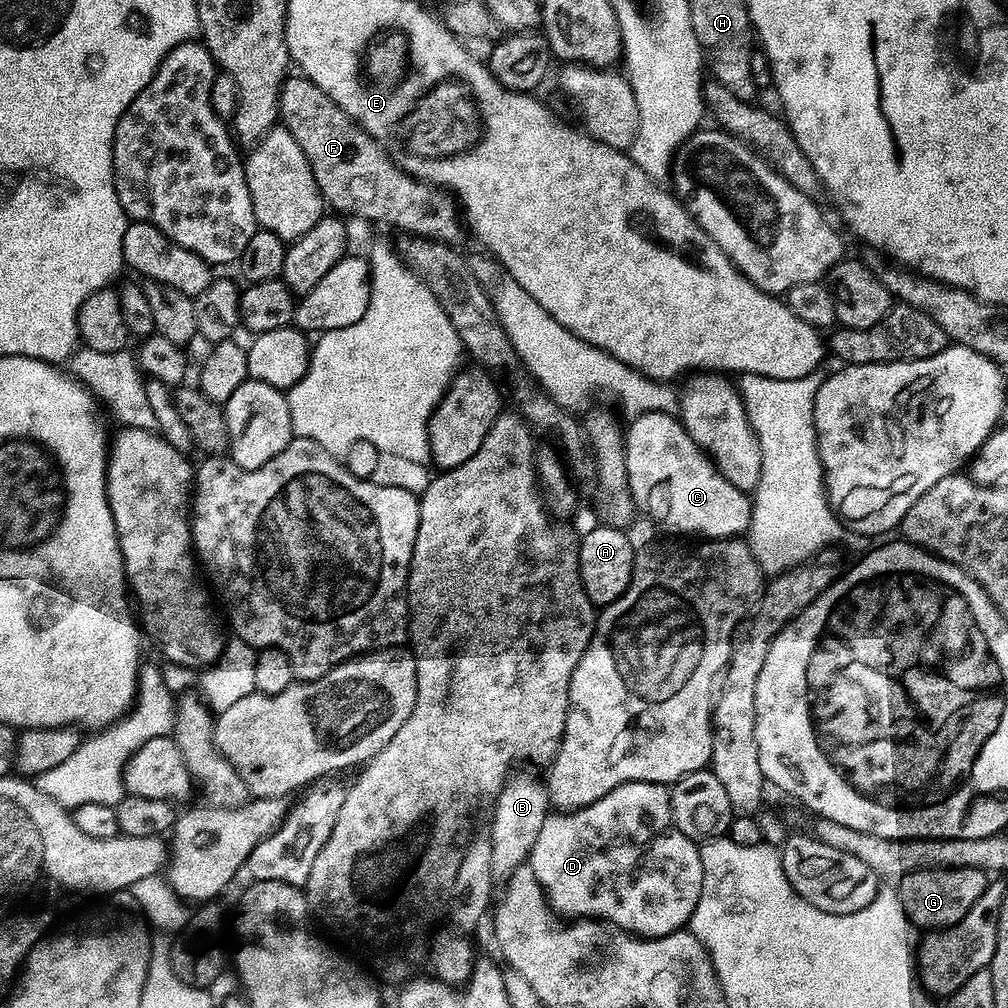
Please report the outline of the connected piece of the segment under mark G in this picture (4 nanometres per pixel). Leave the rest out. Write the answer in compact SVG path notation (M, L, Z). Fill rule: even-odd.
M927 868L899 877L898 891L904 913L920 930L948 928L957 924L965 914L982 898L988 889L989 877L977 868Z

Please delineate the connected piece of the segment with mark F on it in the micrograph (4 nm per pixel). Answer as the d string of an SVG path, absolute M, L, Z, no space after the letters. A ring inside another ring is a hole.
M292 74L285 79L280 87L279 119L283 127L294 134L298 146L302 146L302 154L306 154L310 162L320 195L333 213L389 224L392 228L401 228L404 234L439 240L449 246L459 245L459 240L466 236L457 201L435 184L425 184L403 172L388 157L384 147L359 128L307 76Z

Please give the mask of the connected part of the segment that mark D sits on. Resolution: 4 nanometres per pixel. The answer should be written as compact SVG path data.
M635 780L629 784L618 786L610 790L598 802L590 802L590 806L585 808L574 808L571 812L557 811L542 822L542 830L538 830L538 838L534 838L534 846L530 850L527 864L534 870L534 878L542 886L544 895L548 897L548 905L560 918L591 918L606 924L612 924L615 928L621 928L623 932L630 932L634 936L665 936L671 932L681 931L691 921L694 910L698 906L698 898L702 894L702 858L701 849L697 841L686 838L682 830L672 817L672 807L670 806L670 792L663 784L651 784L645 780Z

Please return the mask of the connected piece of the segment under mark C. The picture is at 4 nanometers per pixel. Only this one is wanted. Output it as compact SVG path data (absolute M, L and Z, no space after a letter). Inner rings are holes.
M647 412L641 416L635 417L631 421L632 425L627 425L624 433L624 453L626 454L626 474L628 475L628 488L632 491L632 501L636 503L637 509L641 513L648 512L648 516L661 528L664 532L677 532L677 537L688 538L684 536L696 535L696 538L703 538L704 540L730 540L733 538L740 538L747 533L752 518L752 502L753 497L747 492L738 489L737 486L732 485L727 481L726 477L719 471L715 464L712 463L708 453L703 452L694 442L694 438L690 438L690 434L680 423L679 419L670 412Z

